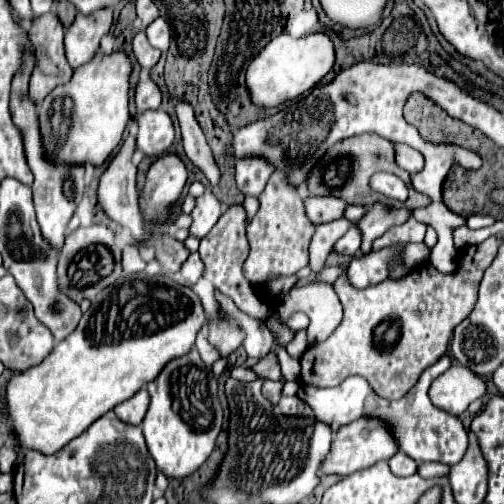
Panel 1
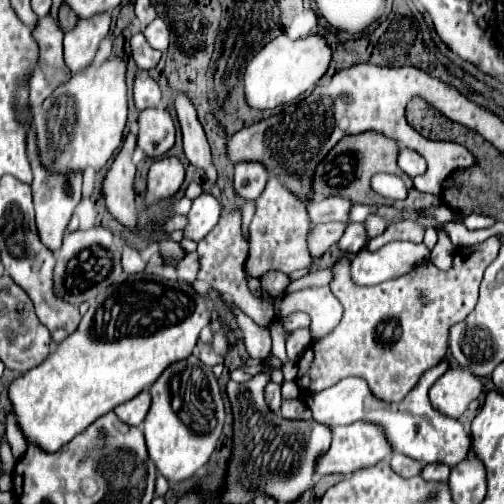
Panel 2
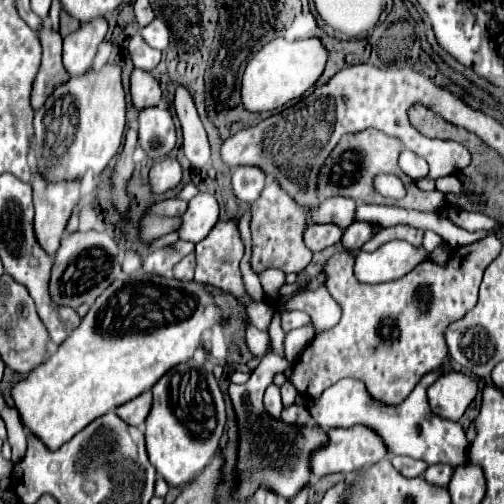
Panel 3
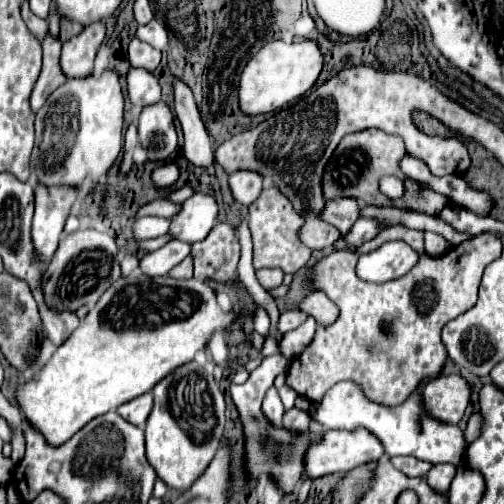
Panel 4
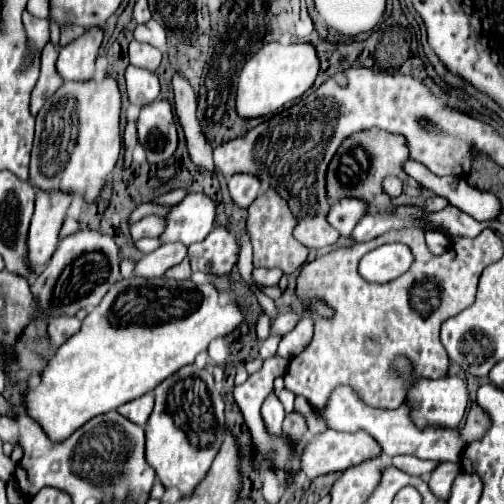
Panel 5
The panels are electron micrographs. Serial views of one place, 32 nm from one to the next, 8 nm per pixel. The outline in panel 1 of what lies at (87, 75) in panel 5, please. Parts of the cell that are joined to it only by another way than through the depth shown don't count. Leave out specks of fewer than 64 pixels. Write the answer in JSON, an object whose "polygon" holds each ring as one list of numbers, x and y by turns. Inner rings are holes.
{"polygon":[[102,8,100,12,92,12,92,16,80,16,76,14,72,26,66,30,64,46,66,46,66,58,72,68,78,68,86,62,90,62,100,46,100,38,110,30,112,26,112,10]]}

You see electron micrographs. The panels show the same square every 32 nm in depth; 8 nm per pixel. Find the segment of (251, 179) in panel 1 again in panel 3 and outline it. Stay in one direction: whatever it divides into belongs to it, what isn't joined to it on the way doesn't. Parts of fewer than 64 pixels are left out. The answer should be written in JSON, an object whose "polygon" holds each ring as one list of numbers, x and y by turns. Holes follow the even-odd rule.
{"polygon":[[240,166,234,170,234,176,232,176,232,188,234,188,234,194,244,200,246,204,254,202,262,188,264,188,264,172,260,172,260,168,252,168,252,166]]}

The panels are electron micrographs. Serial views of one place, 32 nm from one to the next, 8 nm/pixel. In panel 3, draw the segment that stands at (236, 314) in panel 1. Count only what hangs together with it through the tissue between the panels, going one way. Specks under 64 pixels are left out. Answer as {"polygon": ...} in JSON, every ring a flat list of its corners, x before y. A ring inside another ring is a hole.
{"polygon":[[248,320,246,322,246,344,248,344,248,350,256,358,262,358,270,348,270,336,268,336,268,332,256,330,254,324,250,324,250,320]]}

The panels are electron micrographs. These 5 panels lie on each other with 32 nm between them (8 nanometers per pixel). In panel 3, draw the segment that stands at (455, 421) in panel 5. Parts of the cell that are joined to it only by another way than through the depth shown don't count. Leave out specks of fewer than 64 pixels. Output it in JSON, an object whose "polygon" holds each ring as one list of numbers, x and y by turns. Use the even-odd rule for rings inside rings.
{"polygon":[[448,372,428,388,430,408,448,420,460,420,470,402,480,392,478,382,464,372]]}

